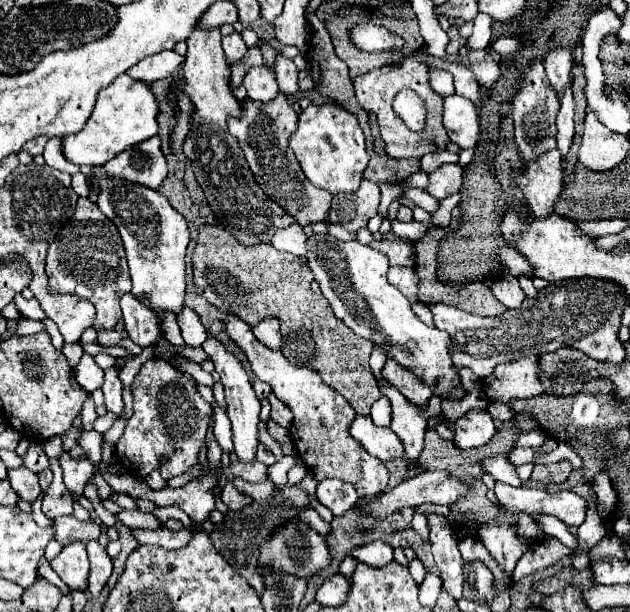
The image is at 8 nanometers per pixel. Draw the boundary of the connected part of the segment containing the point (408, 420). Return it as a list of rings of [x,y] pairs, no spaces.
[[[376,374],[374,378],[378,382],[380,392],[392,404],[390,428],[402,440],[408,464],[412,464],[412,462],[416,462],[416,458],[420,456],[420,450],[424,446],[424,432],[428,428],[428,418],[442,414],[442,408],[440,408],[442,400],[438,396],[432,396],[426,406],[416,406],[416,404],[408,402],[406,398],[402,398],[400,390],[396,386],[392,386],[390,382],[386,382],[386,378],[382,374]]]

